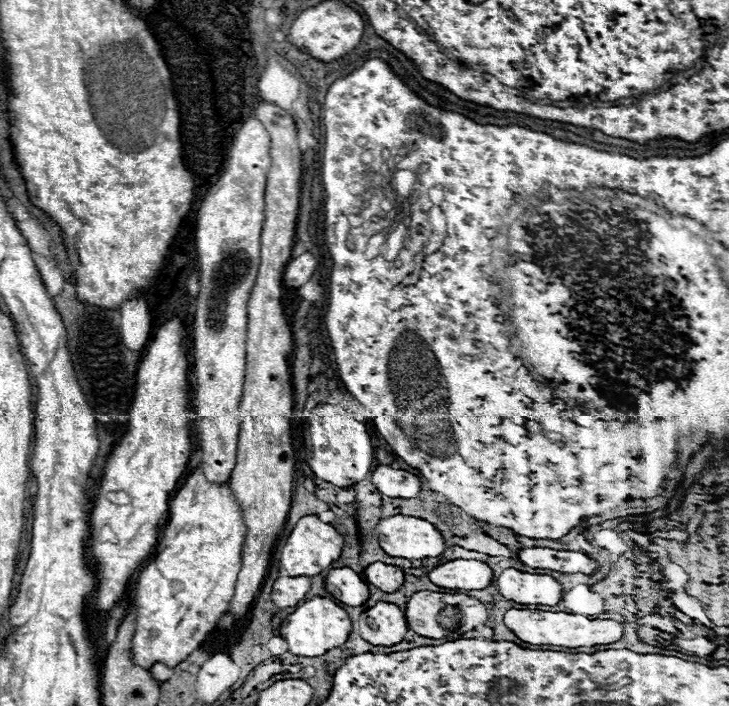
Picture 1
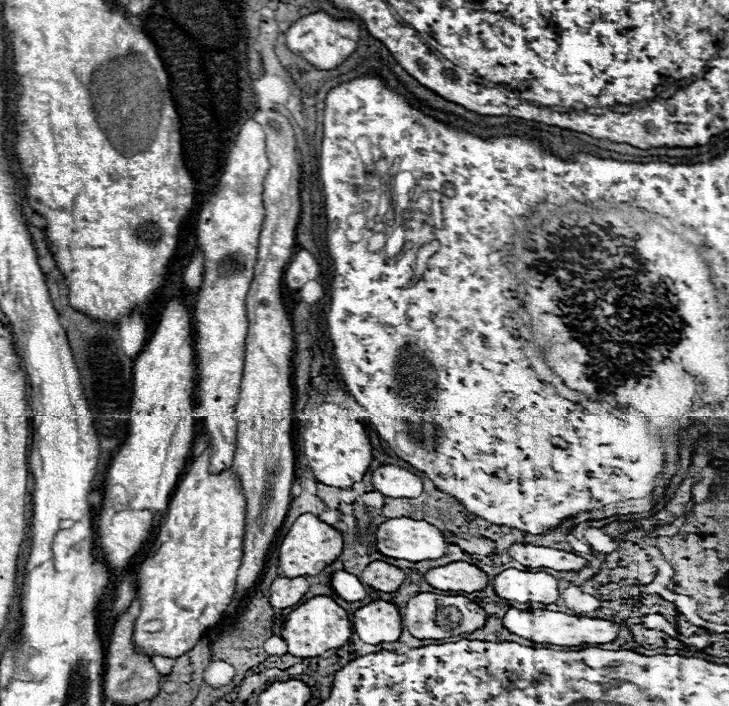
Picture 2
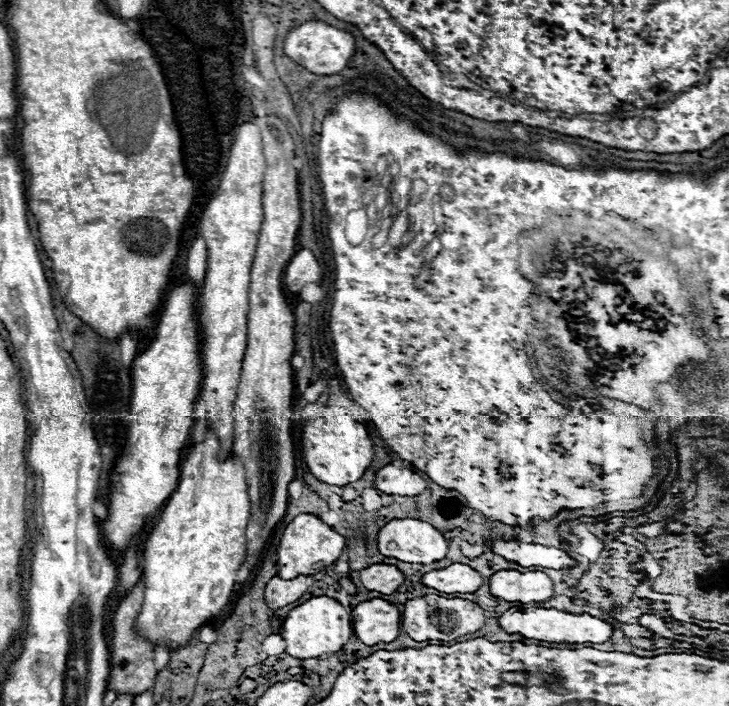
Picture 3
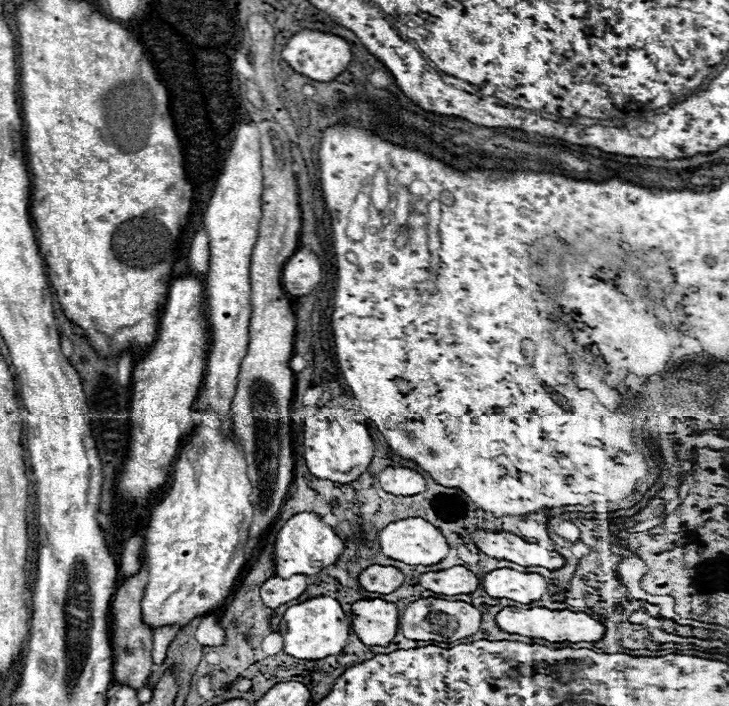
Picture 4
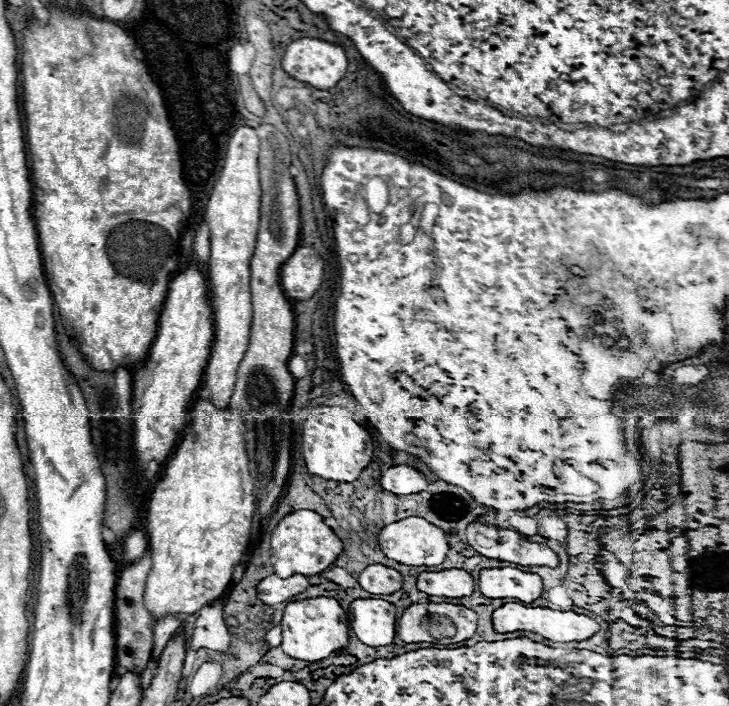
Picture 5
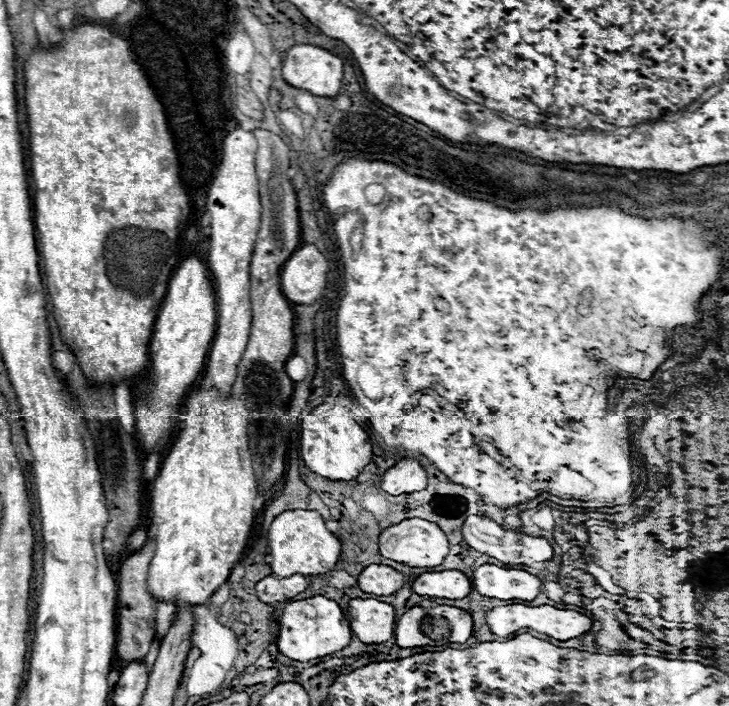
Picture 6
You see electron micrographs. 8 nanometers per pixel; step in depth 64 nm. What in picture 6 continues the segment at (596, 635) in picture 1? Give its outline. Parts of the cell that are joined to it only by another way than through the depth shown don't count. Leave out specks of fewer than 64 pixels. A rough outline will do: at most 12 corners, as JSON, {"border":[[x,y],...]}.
{"border":[[496,606],[486,624],[496,636],[536,630],[554,640],[582,638],[592,620],[576,610]]}

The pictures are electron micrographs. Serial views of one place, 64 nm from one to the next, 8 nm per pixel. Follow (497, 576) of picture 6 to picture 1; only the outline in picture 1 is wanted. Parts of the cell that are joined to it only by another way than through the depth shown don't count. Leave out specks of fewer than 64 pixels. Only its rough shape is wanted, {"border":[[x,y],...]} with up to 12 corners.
{"border":[[514,568],[496,578],[518,604],[556,606],[564,592],[548,574]]}

